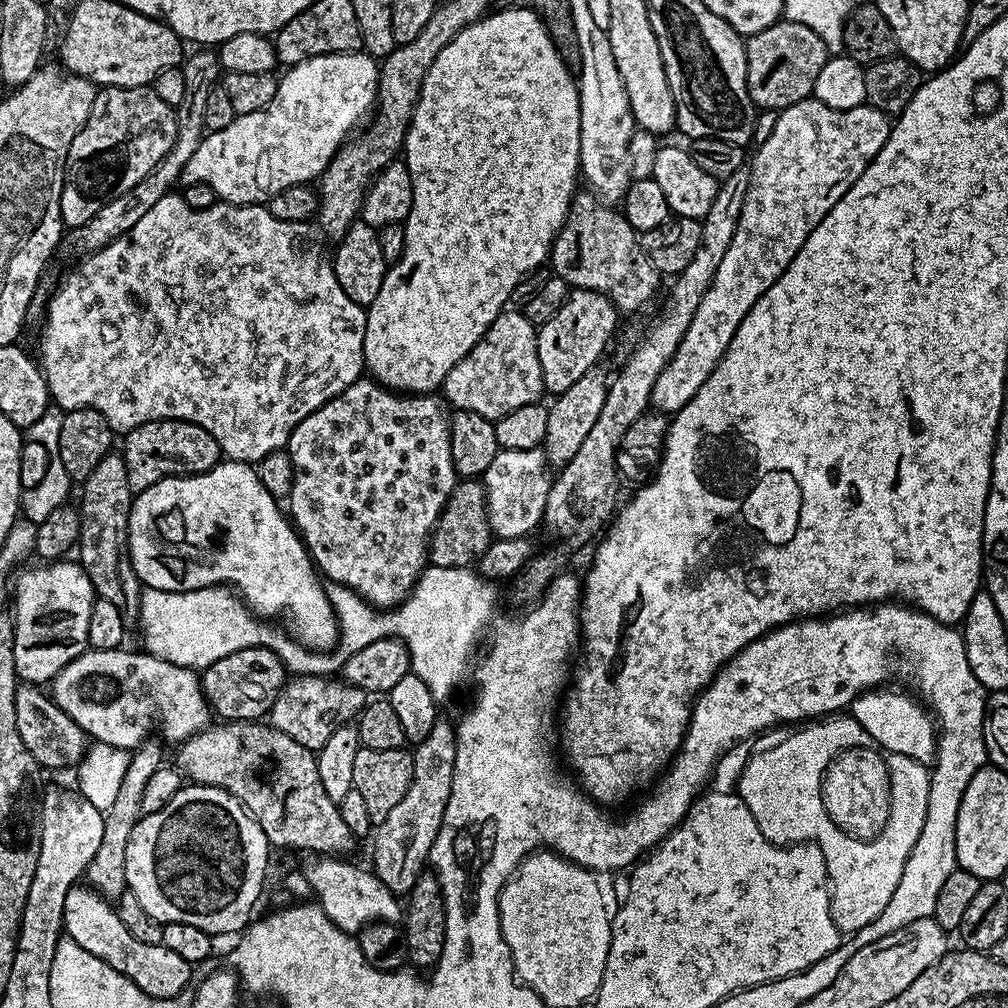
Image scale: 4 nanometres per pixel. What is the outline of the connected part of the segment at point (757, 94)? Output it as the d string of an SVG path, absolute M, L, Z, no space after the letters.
M781 18L766 30L758 30L758 34L747 37L744 49L748 93L760 110L783 110L809 99L814 90L814 81L830 55L822 38L818 38L810 26L802 26L802 22L787 18Z

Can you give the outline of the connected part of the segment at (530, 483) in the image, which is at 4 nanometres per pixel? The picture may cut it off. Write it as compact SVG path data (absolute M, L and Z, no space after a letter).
M540 448L502 450L485 470L482 483L488 503L488 525L499 538L528 536L541 527L554 476Z

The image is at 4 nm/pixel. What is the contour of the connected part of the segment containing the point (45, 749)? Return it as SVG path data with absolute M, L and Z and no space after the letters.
M22 682L15 692L15 713L18 732L30 754L34 755L41 769L77 767L88 749L88 737L69 715L44 695L37 685Z

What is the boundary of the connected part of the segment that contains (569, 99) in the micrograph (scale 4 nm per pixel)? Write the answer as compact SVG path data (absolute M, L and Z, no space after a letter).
M509 6L509 8L504 8L504 9L502 9L502 10L501 10L501 12L496 12L496 11L497 11L497 10L492 10L492 11L489 11L489 12L488 12L488 13L487 13L487 14L486 14L486 15L484 15L484 17L483 17L483 18L482 18L482 19L480 19L480 20L475 20L475 22L473 22L473 24L471 24L471 25L470 25L470 26L466 26L466 27L465 27L465 28L464 28L464 29L463 29L463 30L462 30L462 31L460 31L460 32L459 32L459 33L458 33L458 34L457 34L457 35L456 35L456 36L455 36L455 38L453 38L453 39L452 39L452 41L450 41L450 42L449 42L449 43L448 43L448 45L447 45L447 46L446 46L446 50L442 50L442 54L438 54L438 58L434 58L434 66L430 66L430 70L429 70L429 71L428 71L428 73L427 73L427 74L426 74L426 78L425 78L425 79L424 79L424 81L423 81L423 82L422 82L422 90L421 90L421 91L420 91L420 97L419 97L419 98L418 98L418 102L417 102L417 103L416 103L416 105L415 105L415 106L414 106L414 110L413 110L413 111L412 111L412 120L411 120L411 122L410 122L410 123L408 123L408 133L407 133L407 134L406 134L406 138L405 138L405 139L404 139L404 147L403 147L403 149L402 149L402 159L403 159L403 162L404 162L404 164L405 164L405 165L406 165L406 166L407 166L407 168L408 168L408 169L409 169L409 170L410 170L410 182L411 182L411 183L412 183L412 185L413 185L413 186L414 186L414 202L413 202L413 203L412 203L412 205L411 205L411 206L410 206L410 214L409 214L409 215L408 215L408 219L407 219L407 220L405 220L405 221L404 221L404 223L403 223L403 226L404 226L404 253L403 253L403 254L402 254L402 258L401 258L401 259L400 259L400 260L399 260L399 262L397 262L397 263L396 263L396 264L394 264L394 265L391 265L391 267L389 267L389 268L388 268L388 269L387 269L387 272L386 272L386 274L385 274L385 276L384 276L384 281L383 281L383 282L382 282L382 284L381 284L381 286L380 286L380 288L379 288L379 289L377 289L377 290L376 290L376 297L374 297L374 299L373 299L373 302L372 302L372 304L371 304L371 305L369 305L369 306L368 306L368 307L367 307L367 308L366 308L366 311L367 311L367 313L368 313L368 317L367 317L367 318L366 318L366 334L365 334L365 335L364 335L364 367L365 367L365 369L366 369L366 372L367 372L367 375L368 375L368 376L369 376L369 377L371 377L371 379L373 379L373 380L375 380L375 381L376 381L376 383L378 383L378 384L383 384L383 385L384 385L384 387L386 387L386 388L391 388L391 389L392 389L392 391L393 391L393 392L398 392L398 393L401 393L401 394L432 394L432 393L435 393L435 392L436 392L436 391L437 391L437 389L439 389L439 388L440 388L440 387L441 387L441 385L443 385L443 382L444 382L444 379L445 379L445 378L446 378L446 374L450 374L450 370L454 370L454 366L458 366L458 362L462 362L462 358L466 358L466 354L470 354L470 350L471 350L471 349L472 349L472 348L473 348L473 346L474 346L474 345L475 345L475 344L476 344L476 343L478 343L478 342L479 342L479 341L480 341L480 339L481 339L481 338L482 338L482 334L486 334L486 330L487 330L487 329L488 329L488 327L489 327L489 326L490 326L490 325L491 325L491 324L492 324L492 323L493 323L493 322L494 322L494 318L498 318L498 314L499 314L499 313L500 313L500 312L503 312L503 311L505 311L505 308L506 308L506 305L507 305L507 304L504 304L504 303L506 303L506 302L507 302L507 300L508 300L508 299L510 299L510 298L511 298L511 296L512 296L512 291L514 291L514 290L515 290L515 288L516 288L516 287L518 287L518 286L519 286L519 284L520 284L520 279L522 279L522 278L523 278L523 276L524 276L524 275L526 275L526 274L527 274L527 272L529 272L529 274L532 274L532 273L535 273L535 272L536 272L536 271L537 271L537 269L539 269L539 268L540 268L540 267L541 267L541 265L543 265L543 264L540 264L540 263L542 263L542 262L543 262L543 260L544 260L544 263L545 263L545 261L547 261L547 260L548 260L548 259L549 259L549 257L551 257L551 254L552 254L552 241L553 241L553 240L555 240L555 239L556 239L556 234L557 234L557 232L559 232L559 231L560 231L560 228L561 228L561 227L562 227L562 225L563 225L563 224L564 224L564 220L565 220L565 218L566 218L566 217L567 217L567 216L568 216L568 211L569 211L569 210L570 210L570 206L571 206L571 205L572 205L572 197L573 197L573 196L575 196L575 195L576 195L576 193L577 193L577 191L578 191L578 185L576 185L576 176L577 176L577 180L578 180L578 173L579 173L579 172L580 172L580 90L579 90L579 87L578 87L578 80L577 80L577 77L576 77L576 76L575 76L575 75L573 75L573 73L572 73L572 76L571 76L571 74L570 74L570 73L568 73L568 72L571 72L571 71L570 71L570 68L569 68L569 65L567 65L567 64L565 64L565 62L564 62L564 60L563 60L563 59L562 59L562 57L561 57L561 56L560 56L560 55L559 55L559 54L558 54L558 50L557 50L557 49L556 49L556 47L555 47L555 46L554 46L554 42L553 42L553 41L552 41L552 39L551 39L551 38L550 38L550 34L549 34L549 33L548 33L548 31L547 31L547 30L546 30L546 29L544 29L544 24L543 24L543 22L541 22L541 20L540 20L540 15L539 15L539 14L538 14L538 13L537 13L537 12L531 12L531 10L530 10L530 9L529 9L529 8L517 8L517 7L515 7L515 6Z

